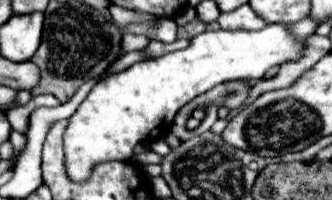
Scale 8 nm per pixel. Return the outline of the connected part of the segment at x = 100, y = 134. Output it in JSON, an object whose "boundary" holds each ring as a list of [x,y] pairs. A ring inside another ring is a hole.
{"boundary":[[[267,25],[261,31],[223,31],[223,29],[219,29],[219,31],[205,31],[197,37],[193,37],[189,47],[185,47],[181,51],[173,51],[173,53],[167,53],[167,55],[161,55],[155,59],[139,61],[121,73],[105,77],[91,89],[91,93],[85,97],[85,101],[79,105],[79,109],[69,117],[69,125],[63,133],[67,175],[75,183],[85,183],[99,163],[107,163],[107,161],[115,161],[115,159],[129,161],[135,145],[153,141],[153,139],[165,135],[171,129],[171,123],[173,123],[173,117],[177,115],[177,111],[185,103],[189,103],[193,97],[201,95],[203,91],[219,85],[223,81],[231,81],[231,79],[259,81],[273,65],[281,65],[285,61],[293,61],[293,59],[301,57],[301,49],[303,49],[303,43],[295,41],[283,25]]]}

